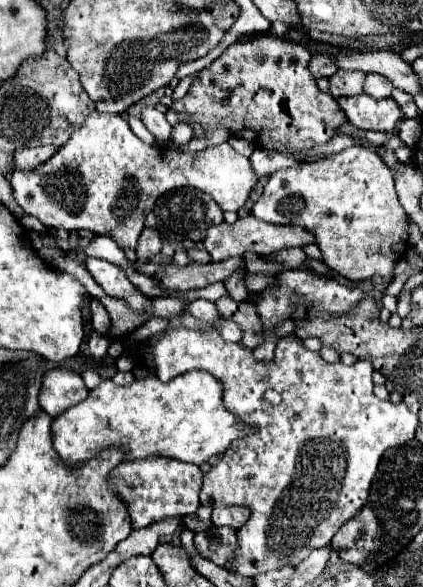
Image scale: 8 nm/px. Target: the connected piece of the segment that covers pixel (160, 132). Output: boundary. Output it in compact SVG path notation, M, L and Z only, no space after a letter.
M148 106L148 108L142 110L140 120L142 120L142 124L144 124L156 138L168 138L168 140L170 140L172 126L168 124L164 112L160 112L160 110L154 108L154 106Z

